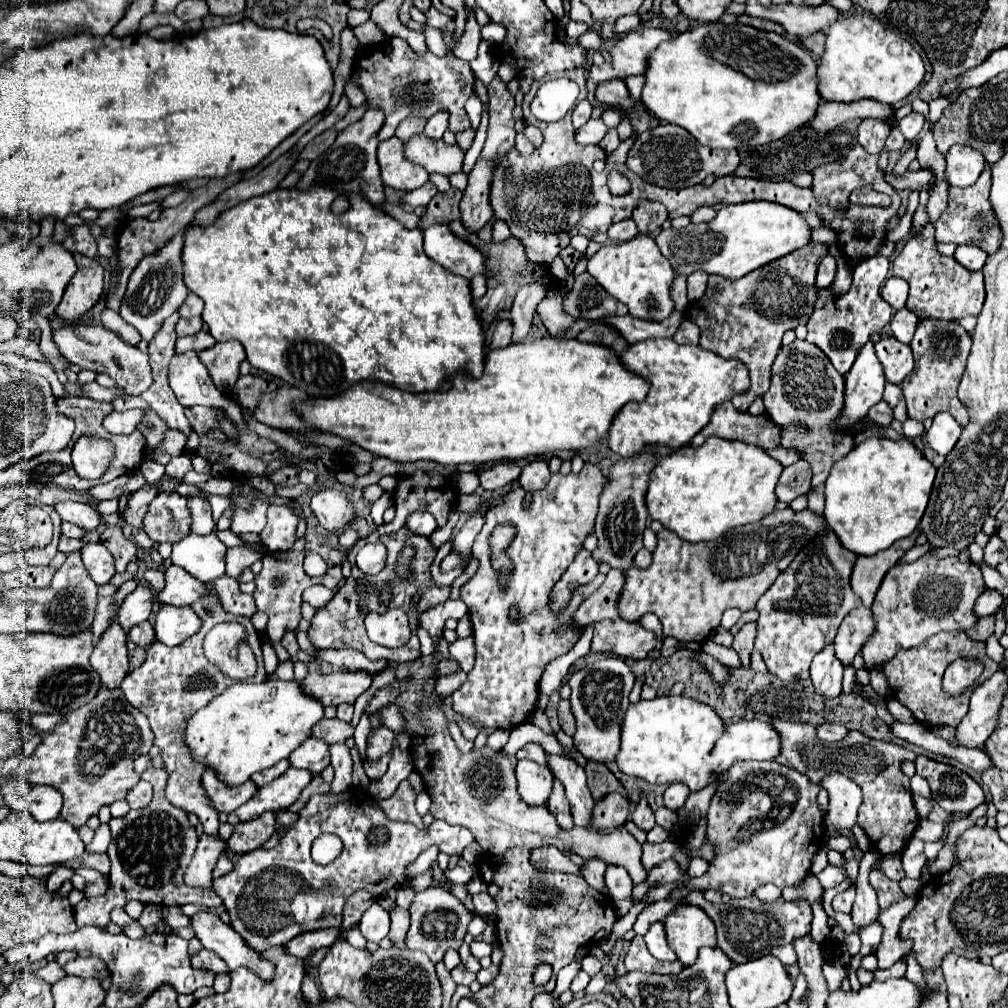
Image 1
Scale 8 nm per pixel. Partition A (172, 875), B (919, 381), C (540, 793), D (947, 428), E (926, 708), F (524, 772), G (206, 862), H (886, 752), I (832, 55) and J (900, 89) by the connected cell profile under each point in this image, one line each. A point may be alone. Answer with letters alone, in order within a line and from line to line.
A
B
C F
D
E
G
H
I J

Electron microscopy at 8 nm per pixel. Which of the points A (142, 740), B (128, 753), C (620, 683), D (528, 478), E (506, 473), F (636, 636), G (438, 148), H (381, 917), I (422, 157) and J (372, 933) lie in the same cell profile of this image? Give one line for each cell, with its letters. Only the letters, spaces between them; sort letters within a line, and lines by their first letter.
A B
C
D
E
F
G I
H J

